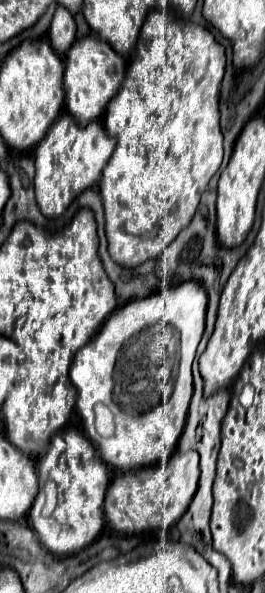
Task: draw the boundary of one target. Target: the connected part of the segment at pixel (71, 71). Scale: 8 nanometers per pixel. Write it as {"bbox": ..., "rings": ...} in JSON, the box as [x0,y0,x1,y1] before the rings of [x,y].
{"bbox":[63,36,125,124],"rings":[[[83,36],[73,42],[73,48],[65,54],[63,87],[65,106],[79,124],[87,124],[89,120],[103,116],[105,104],[117,94],[117,88],[125,76],[123,64],[125,60],[101,38]]]}

